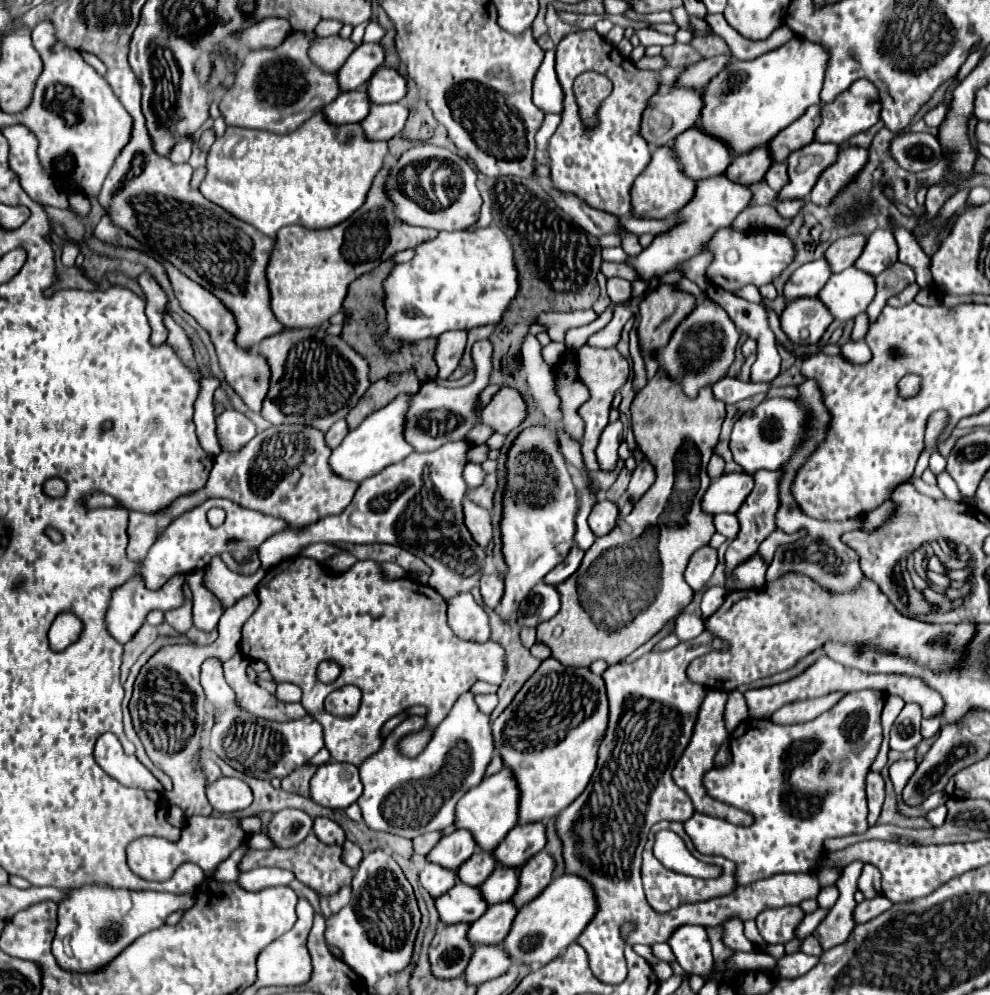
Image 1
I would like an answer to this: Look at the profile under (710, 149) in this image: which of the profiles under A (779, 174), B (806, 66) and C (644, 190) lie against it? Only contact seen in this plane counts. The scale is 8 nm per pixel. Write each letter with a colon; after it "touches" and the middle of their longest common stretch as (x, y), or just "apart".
A: apart
B: touches (717, 137)
C: touches (682, 165)

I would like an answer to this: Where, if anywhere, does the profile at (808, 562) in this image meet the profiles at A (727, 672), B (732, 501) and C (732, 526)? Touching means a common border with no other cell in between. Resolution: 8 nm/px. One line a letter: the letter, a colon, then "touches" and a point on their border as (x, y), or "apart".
A: touches (817, 581)
B: apart
C: apart

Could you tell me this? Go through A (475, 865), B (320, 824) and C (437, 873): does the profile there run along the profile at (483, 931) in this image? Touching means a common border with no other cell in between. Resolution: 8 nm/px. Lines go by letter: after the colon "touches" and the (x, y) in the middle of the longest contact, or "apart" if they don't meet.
A: apart
B: apart
C: apart

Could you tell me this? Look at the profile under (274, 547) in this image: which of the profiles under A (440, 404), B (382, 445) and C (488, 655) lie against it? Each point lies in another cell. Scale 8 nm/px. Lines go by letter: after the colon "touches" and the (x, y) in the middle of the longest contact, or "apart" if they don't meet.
A: touches (439, 446)
B: touches (387, 466)
C: touches (437, 591)

